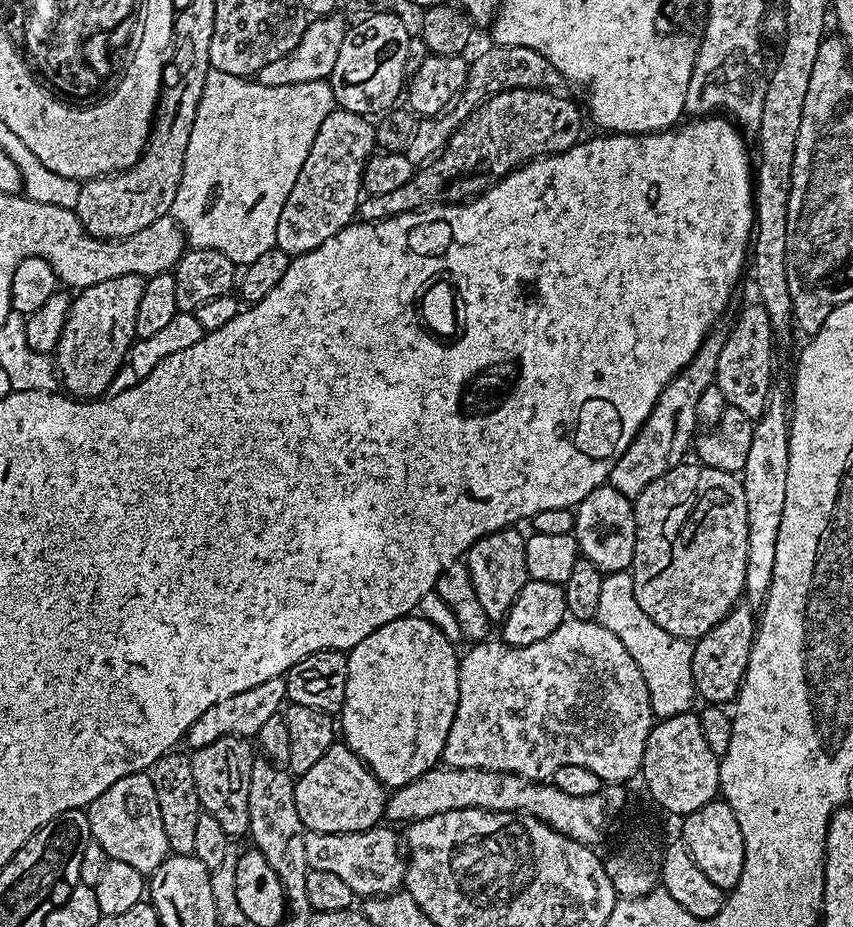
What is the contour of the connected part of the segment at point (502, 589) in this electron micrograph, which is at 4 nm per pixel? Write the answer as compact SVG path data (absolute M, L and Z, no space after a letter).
M519 527L500 528L496 532L486 534L474 542L474 546L466 554L466 563L470 570L470 582L474 586L474 594L478 594L478 602L482 602L482 610L486 610L489 621L502 622L514 602L518 598L518 590L528 580L526 570L526 539Z

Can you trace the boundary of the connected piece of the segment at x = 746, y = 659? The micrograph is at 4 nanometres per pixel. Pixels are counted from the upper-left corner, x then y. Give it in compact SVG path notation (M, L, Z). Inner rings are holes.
M741 602L707 632L695 641L692 650L692 681L696 696L712 706L728 706L735 701L750 662L752 644L756 641L757 617L747 603Z

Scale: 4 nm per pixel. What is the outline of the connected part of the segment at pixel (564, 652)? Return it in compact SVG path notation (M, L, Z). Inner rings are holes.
M564 619L554 630L542 638L542 642L533 642L531 646L511 648L503 639L489 638L483 642L471 645L468 653L460 656L460 669L458 670L458 710L454 714L454 722L450 726L450 734L446 734L446 746L442 757L443 763L449 768L481 768L487 772L512 772L521 776L523 780L537 782L547 781L560 766L582 766L593 771L600 781L612 786L620 786L632 775L639 773L644 766L644 751L646 738L650 734L654 723L650 690L646 686L646 678L642 678L642 670L638 670L638 662L626 650L626 646L606 626L596 620Z

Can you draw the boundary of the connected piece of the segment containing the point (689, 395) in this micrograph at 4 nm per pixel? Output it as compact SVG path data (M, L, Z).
M717 326L708 333L698 354L679 372L662 390L656 405L650 410L646 422L638 430L638 434L630 442L630 446L618 458L612 467L610 487L618 490L625 498L635 498L654 482L654 478L662 478L689 455L690 445L698 432L698 398L702 398L702 390L716 382L716 363L718 354L722 354L722 346L726 332Z

